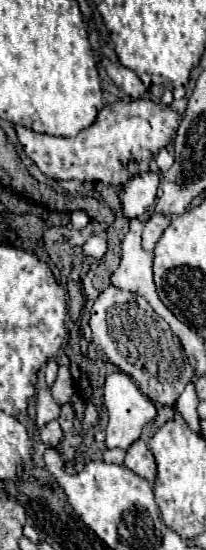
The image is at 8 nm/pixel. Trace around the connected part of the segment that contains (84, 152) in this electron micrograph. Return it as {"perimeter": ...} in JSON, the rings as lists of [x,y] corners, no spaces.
{"perimeter":[[[142,98],[132,102],[114,102],[106,106],[96,122],[82,130],[76,138],[56,138],[38,134],[30,128],[16,126],[18,142],[26,156],[42,170],[42,174],[56,180],[80,180],[80,182],[104,182],[104,184],[126,184],[136,174],[148,172],[150,162],[156,158],[160,148],[172,142],[172,130],[178,128],[178,114],[170,108]]]}

